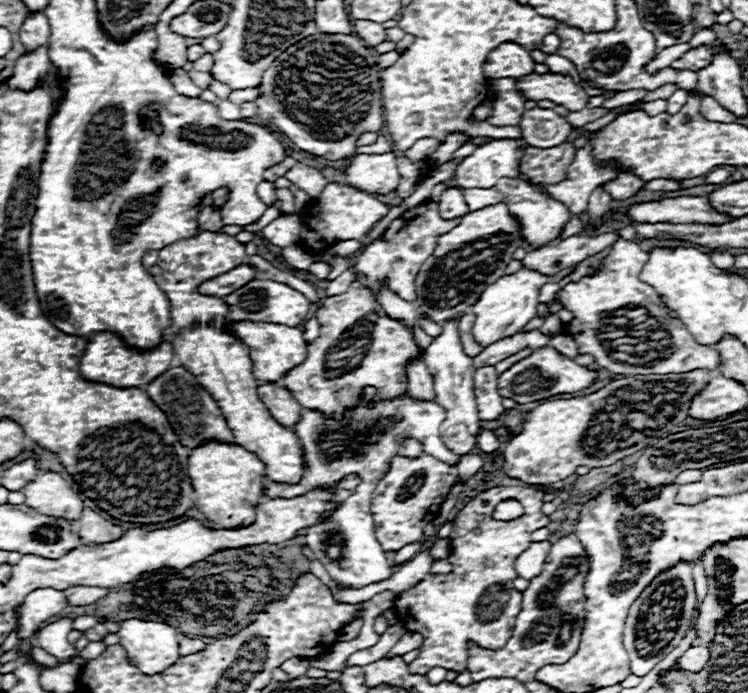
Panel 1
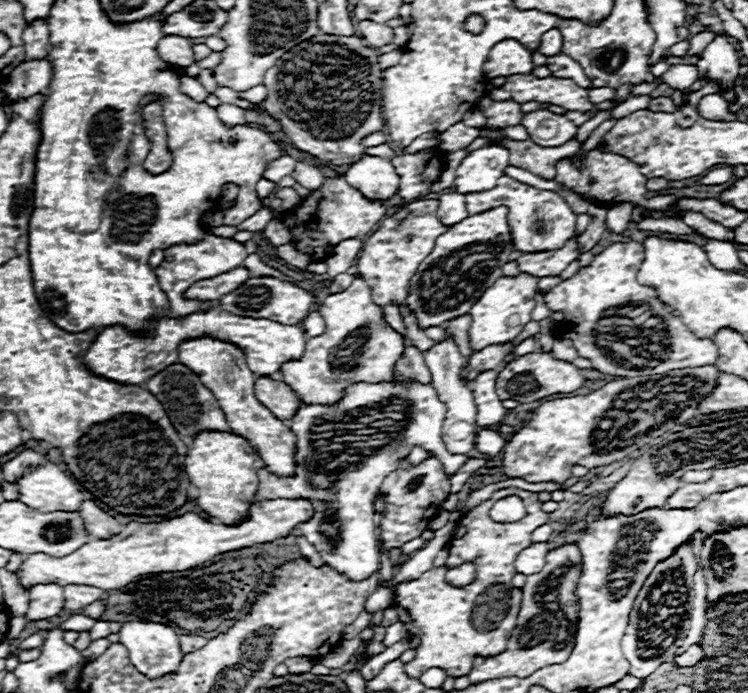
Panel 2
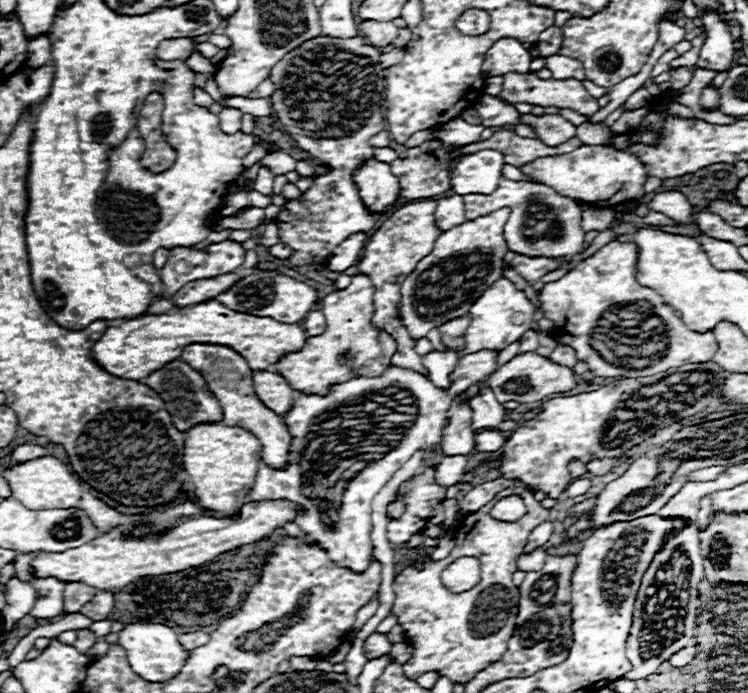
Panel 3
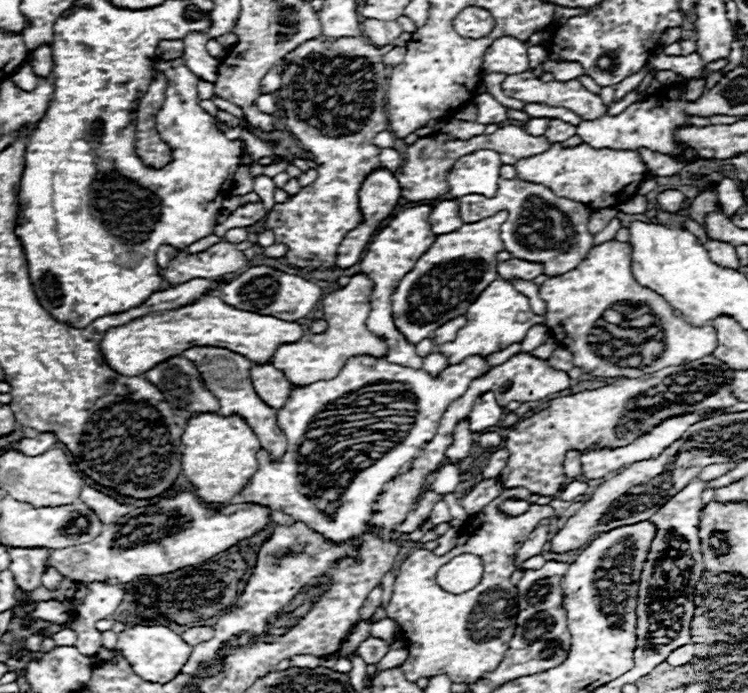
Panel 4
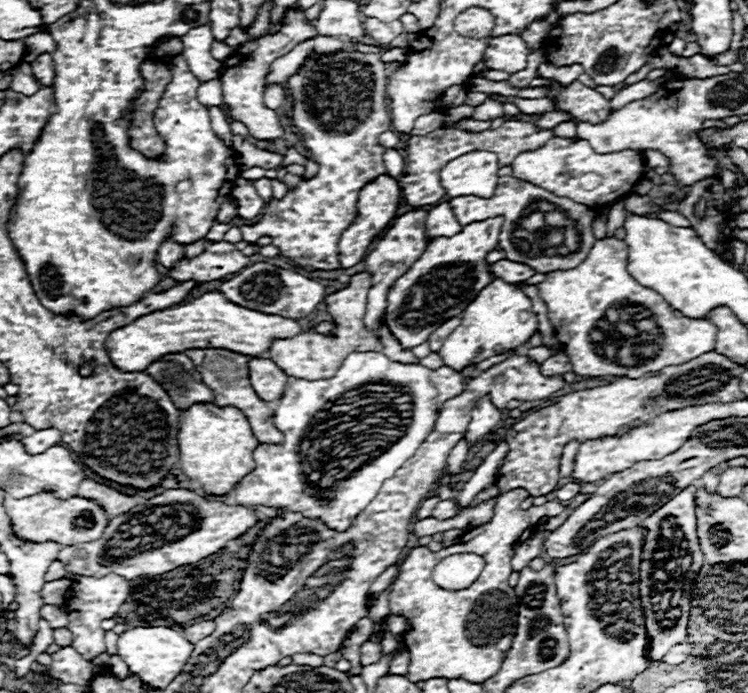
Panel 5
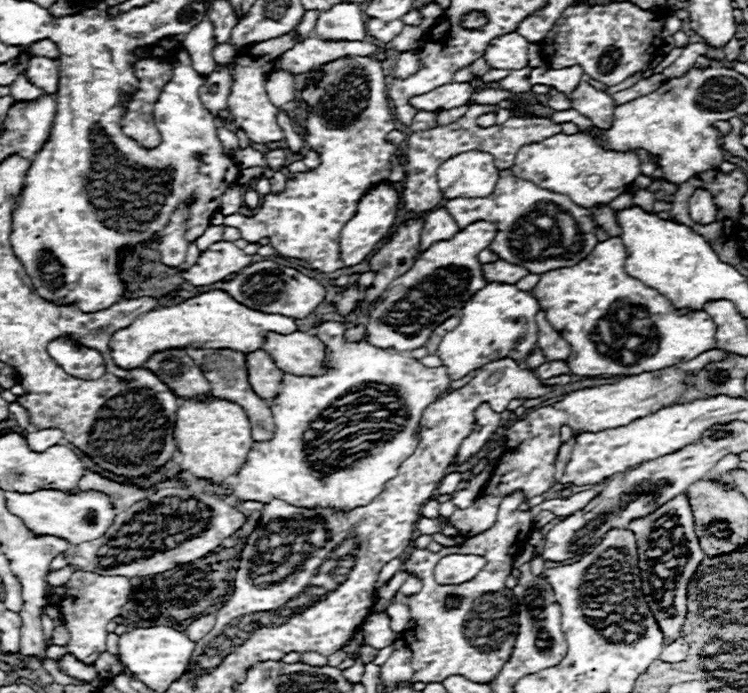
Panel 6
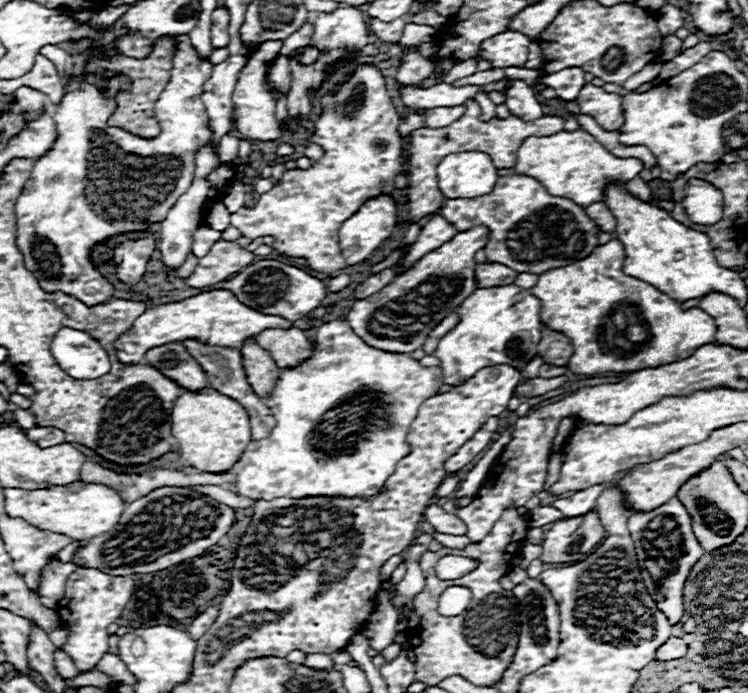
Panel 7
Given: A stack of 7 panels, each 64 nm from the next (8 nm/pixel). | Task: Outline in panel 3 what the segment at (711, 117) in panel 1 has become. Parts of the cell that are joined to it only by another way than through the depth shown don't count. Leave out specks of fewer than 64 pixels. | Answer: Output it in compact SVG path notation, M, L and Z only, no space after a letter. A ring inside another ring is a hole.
M708 85L706 90L702 92L702 96L700 96L700 108L710 110L714 106L718 106L718 92Z

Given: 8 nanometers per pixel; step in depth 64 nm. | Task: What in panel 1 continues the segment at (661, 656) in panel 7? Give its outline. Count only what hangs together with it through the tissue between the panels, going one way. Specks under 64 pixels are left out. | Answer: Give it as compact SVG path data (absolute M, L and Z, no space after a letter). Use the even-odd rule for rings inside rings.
M692 646L678 660L678 666L688 672L700 672L710 660L710 646Z

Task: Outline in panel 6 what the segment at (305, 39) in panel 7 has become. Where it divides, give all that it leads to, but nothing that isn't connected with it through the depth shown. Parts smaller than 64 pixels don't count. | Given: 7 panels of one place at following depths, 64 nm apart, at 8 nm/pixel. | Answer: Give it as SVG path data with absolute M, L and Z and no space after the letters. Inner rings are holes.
M307 10L296 28L295 43L302 42L310 36L310 30L316 24L319 11Z

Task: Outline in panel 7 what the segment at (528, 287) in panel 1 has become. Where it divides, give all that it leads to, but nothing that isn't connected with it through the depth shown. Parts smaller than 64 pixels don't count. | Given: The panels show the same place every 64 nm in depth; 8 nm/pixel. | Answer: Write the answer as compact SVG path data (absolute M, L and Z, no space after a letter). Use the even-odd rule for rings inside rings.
M516 284L494 286L494 288L478 288L462 306L458 306L460 322L452 328L434 350L434 356L440 360L440 368L444 372L446 384L466 382L480 368L494 364L512 364L522 370L526 362L530 362L538 354L540 334L540 300L530 294L530 290L522 290Z

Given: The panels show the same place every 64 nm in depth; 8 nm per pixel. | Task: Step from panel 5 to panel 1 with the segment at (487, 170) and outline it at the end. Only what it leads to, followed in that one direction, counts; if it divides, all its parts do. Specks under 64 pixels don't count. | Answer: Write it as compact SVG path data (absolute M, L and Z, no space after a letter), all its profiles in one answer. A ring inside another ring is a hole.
M504 138L478 146L460 162L454 184L458 188L490 188L500 178L518 178L524 144L524 138Z

